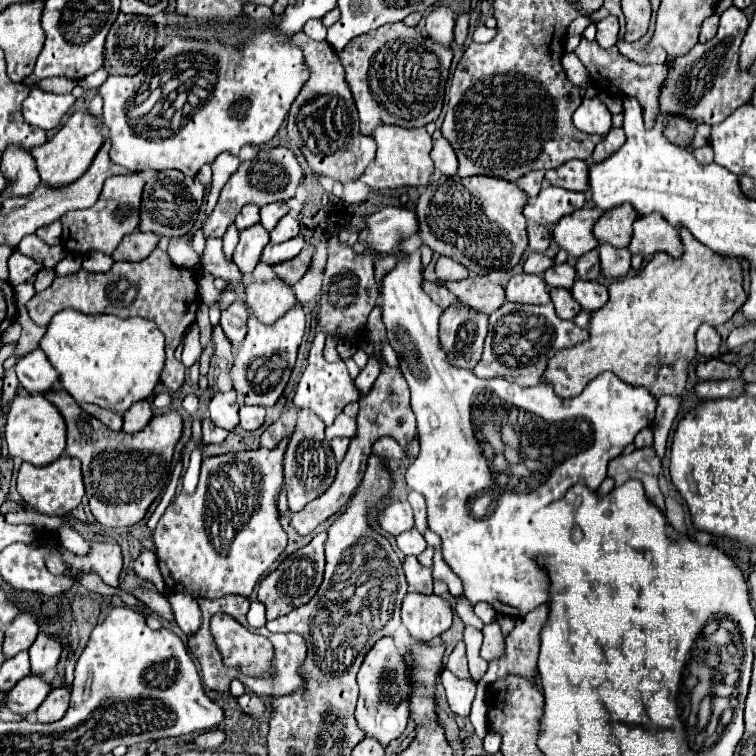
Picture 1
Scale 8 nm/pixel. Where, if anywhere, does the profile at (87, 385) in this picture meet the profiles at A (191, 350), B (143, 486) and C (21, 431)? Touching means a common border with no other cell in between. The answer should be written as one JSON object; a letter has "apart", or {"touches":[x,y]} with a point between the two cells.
{"A":"apart","B":{"touches":[66,391]},"C":{"touches":[33,394]}}

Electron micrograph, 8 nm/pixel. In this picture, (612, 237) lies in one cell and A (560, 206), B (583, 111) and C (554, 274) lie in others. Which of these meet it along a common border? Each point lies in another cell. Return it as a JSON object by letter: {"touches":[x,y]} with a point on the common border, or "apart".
{"A":"apart","B":"apart","C":"apart"}

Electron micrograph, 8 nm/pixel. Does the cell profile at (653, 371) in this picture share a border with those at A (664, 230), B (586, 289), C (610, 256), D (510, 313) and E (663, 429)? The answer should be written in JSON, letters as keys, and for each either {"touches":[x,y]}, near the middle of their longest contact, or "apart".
{"A":{"touches":[671,253]},"B":{"touches":[605,303]},"C":{"touches":[622,277]},"D":{"touches":[563,349]},"E":{"touches":[669,395]}}

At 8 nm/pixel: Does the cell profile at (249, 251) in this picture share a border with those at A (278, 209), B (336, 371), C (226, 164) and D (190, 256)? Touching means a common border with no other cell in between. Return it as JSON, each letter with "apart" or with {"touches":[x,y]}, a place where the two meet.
{"A":{"touches":[264,228]},"B":"apart","C":"apart","D":"apart"}

